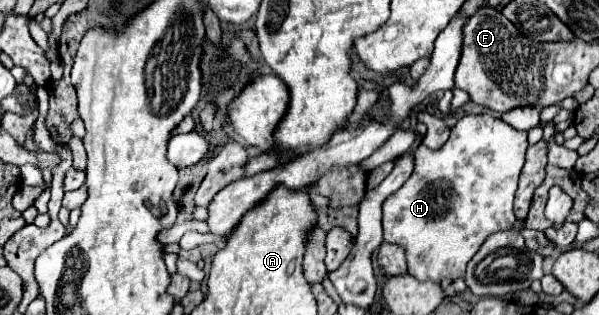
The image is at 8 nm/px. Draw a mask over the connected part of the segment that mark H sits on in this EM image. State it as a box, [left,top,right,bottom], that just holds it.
[382,113,528,281]

